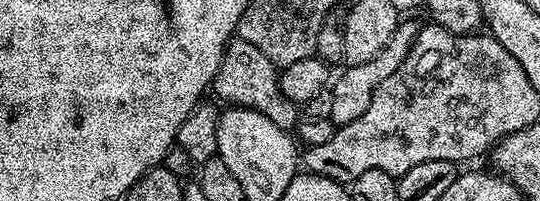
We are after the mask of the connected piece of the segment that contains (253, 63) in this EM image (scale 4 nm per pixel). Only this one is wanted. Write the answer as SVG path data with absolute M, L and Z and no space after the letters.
M237 37L230 40L226 52L222 55L222 64L214 78L212 91L215 91L226 105L247 107L253 111L264 113L268 121L280 125L280 129L293 132L300 122L299 104L285 98L280 86L280 71L274 66L256 45L248 45L248 41Z

